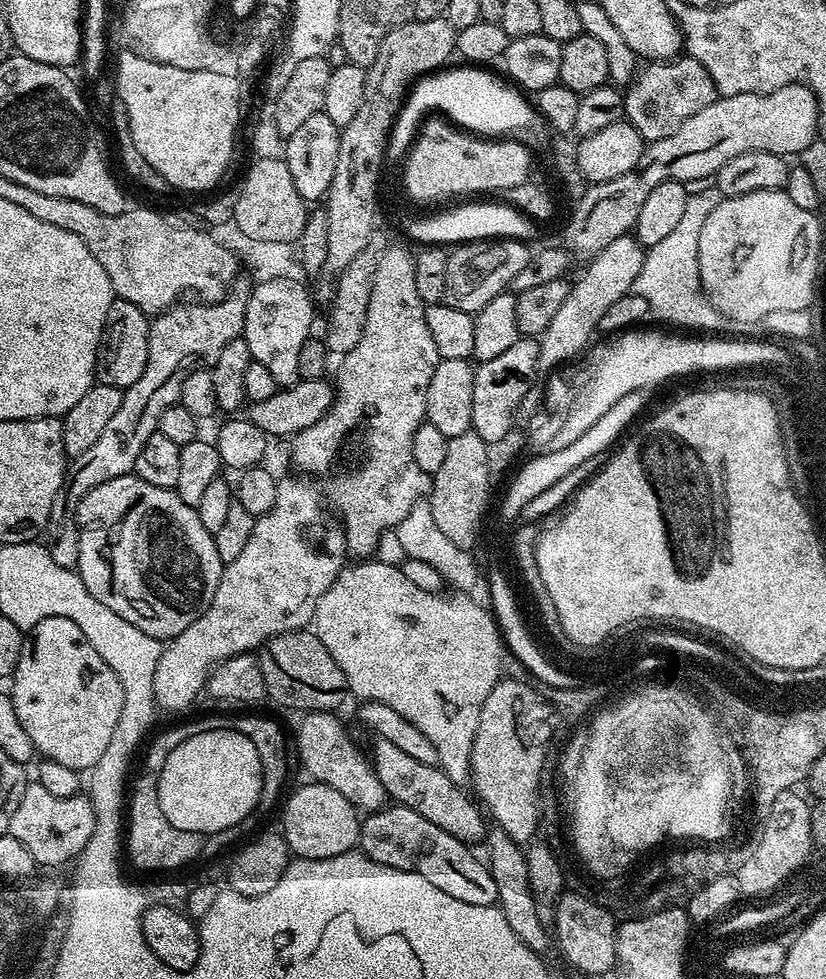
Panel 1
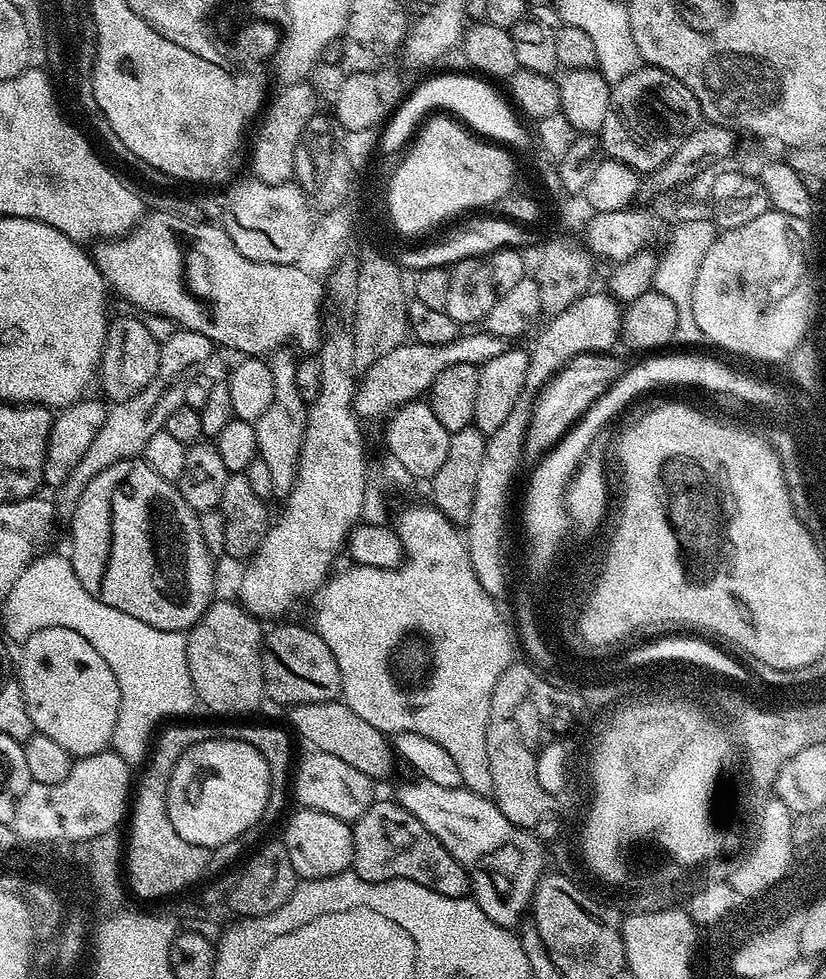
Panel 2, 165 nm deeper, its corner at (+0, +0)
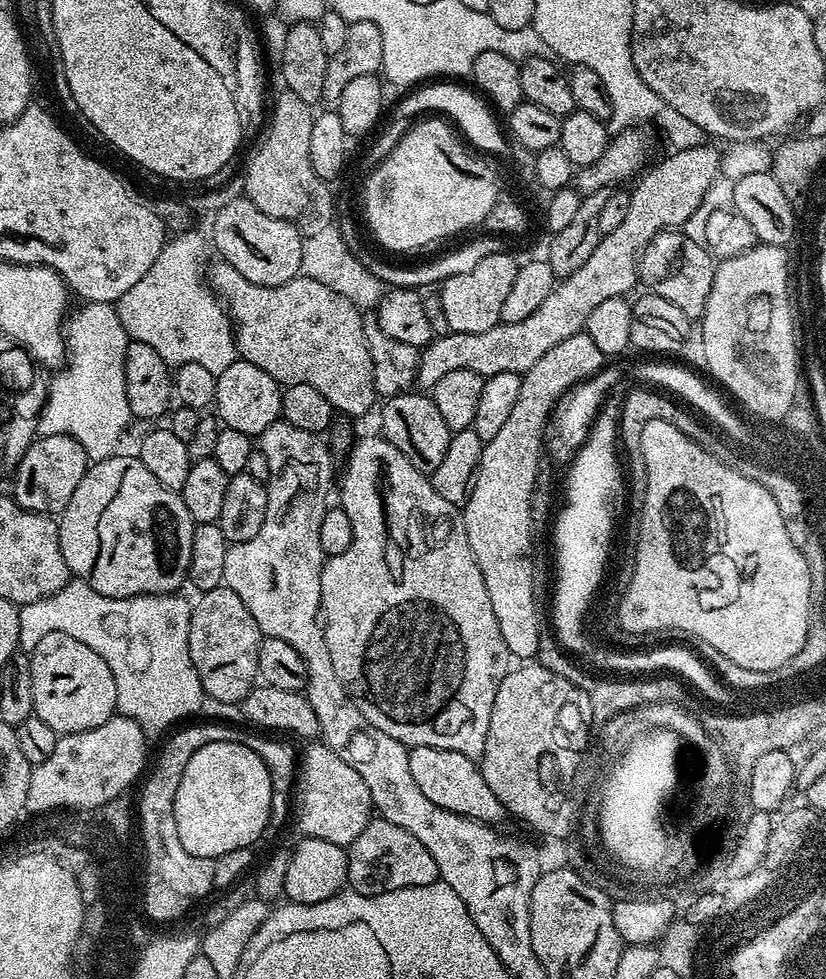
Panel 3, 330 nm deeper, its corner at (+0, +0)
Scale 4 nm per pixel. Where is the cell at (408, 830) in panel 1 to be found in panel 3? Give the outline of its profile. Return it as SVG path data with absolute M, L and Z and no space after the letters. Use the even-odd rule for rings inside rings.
M372 818L362 830L362 834L354 839L346 848L348 854L348 882L347 887L363 896L377 896L390 890L402 890L410 886L430 886L440 880L438 862L430 858L430 850L410 834L410 830L402 830L402 826L394 826L394 822L383 818Z

